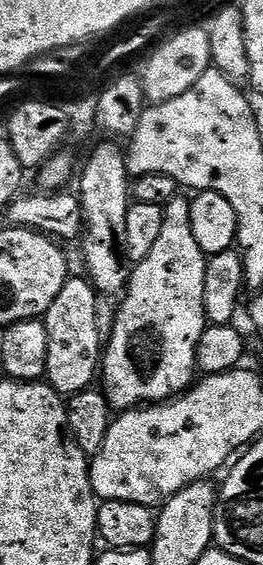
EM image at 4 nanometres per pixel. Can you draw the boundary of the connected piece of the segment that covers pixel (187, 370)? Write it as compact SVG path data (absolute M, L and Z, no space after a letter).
M185 195L175 196L164 209L164 226L160 226L160 238L152 246L148 258L137 261L129 273L121 302L114 313L114 323L108 329L108 339L104 344L104 355L100 361L100 384L106 393L111 409L129 410L139 406L149 406L181 396L195 383L196 346L200 334L207 326L204 310L204 270L207 255L196 246L192 234L192 214L190 200Z

